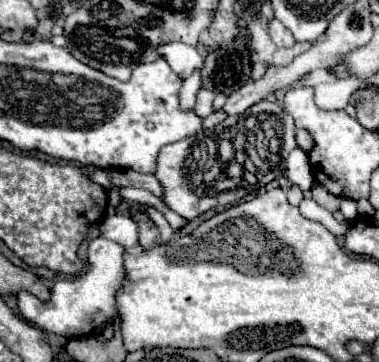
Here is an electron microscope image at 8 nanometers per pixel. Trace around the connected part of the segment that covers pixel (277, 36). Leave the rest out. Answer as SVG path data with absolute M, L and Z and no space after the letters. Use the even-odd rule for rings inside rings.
M270 19L268 21L268 33L276 41L278 47L290 47L290 45L294 45L292 33L278 19Z

